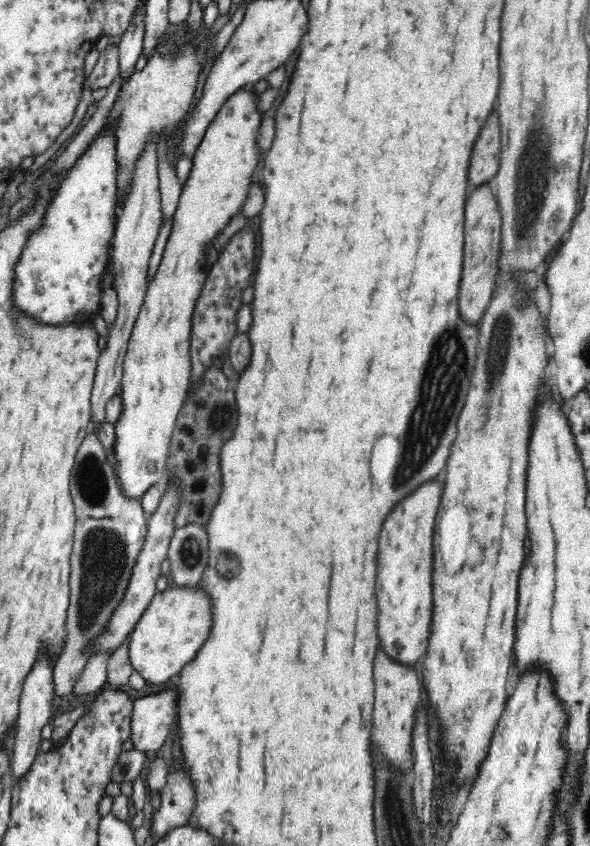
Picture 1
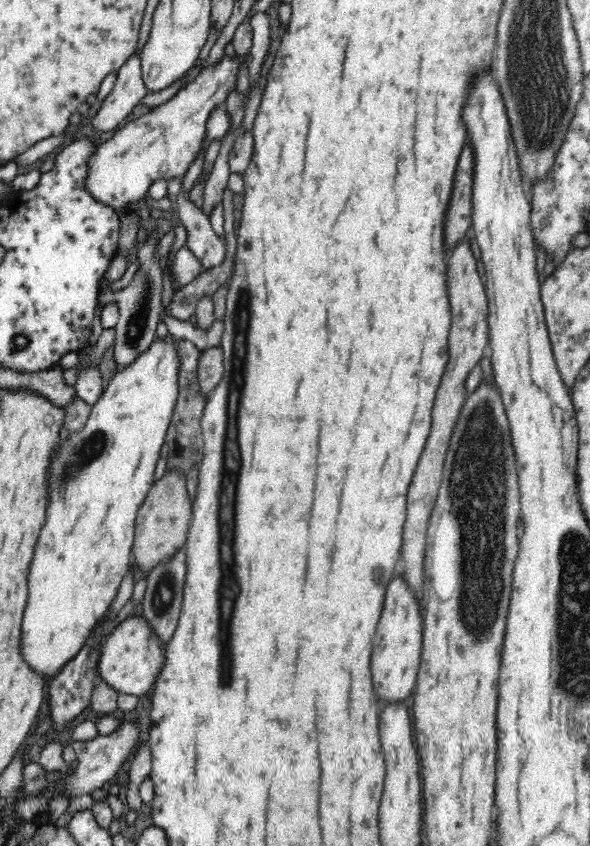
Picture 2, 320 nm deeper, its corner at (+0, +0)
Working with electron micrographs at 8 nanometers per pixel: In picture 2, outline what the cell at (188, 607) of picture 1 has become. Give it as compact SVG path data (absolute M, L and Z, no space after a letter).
M139 614L134 617L128 616L118 626L112 628L102 640L98 653L100 656L96 662L96 676L118 694L123 695L146 694L154 686L165 660L164 651L160 651L152 627Z

